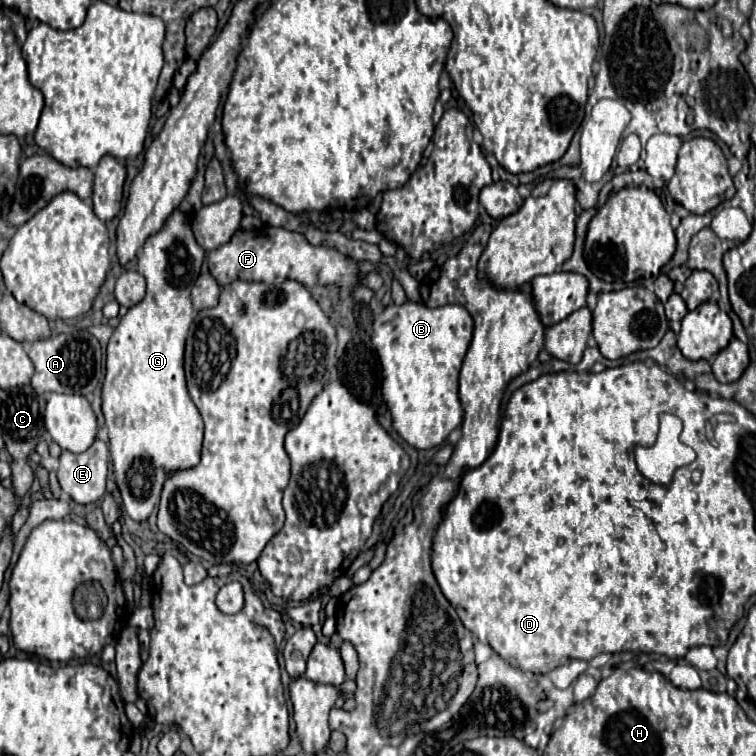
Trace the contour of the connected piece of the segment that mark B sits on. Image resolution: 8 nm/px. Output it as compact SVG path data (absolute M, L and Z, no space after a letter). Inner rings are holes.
M250 195L249 201L268 226L301 232L306 240L317 245L329 245L357 261L367 260L377 265L384 263L394 272L407 293L409 302L401 306L385 308L373 322L371 344L381 360L381 394L393 416L393 428L399 436L417 450L429 450L441 446L445 438L463 422L463 408L459 402L459 370L463 356L471 344L473 320L469 312L459 304L441 308L427 308L417 304L420 300L419 282L394 257L384 256L377 245L362 240L353 240L340 231L323 232L310 228L302 219L259 196ZM333 237L333 243L330 239Z

